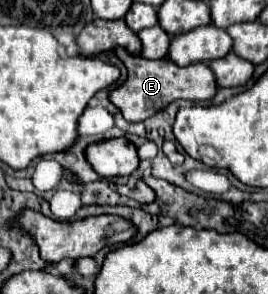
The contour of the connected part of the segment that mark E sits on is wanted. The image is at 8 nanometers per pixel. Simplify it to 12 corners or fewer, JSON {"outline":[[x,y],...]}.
{"outline":[[116,47],[126,81],[108,99],[144,121],[174,99],[208,101],[206,63],[178,67]]}

